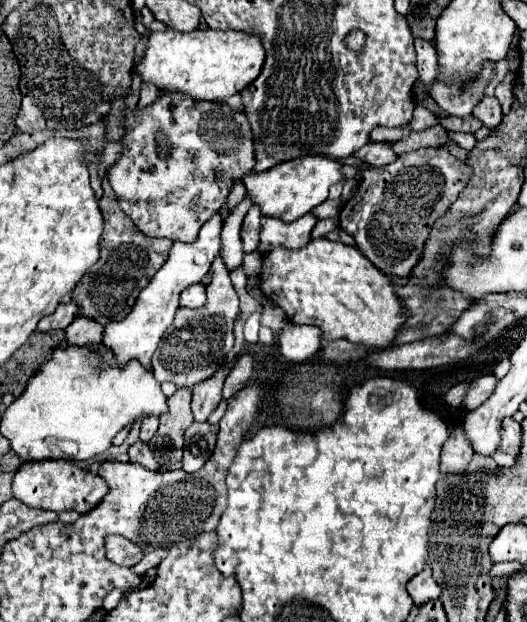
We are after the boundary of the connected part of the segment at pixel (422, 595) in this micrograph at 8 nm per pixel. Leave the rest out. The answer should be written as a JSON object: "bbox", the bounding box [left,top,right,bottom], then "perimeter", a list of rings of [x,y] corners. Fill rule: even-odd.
{"bbox":[408,566,440,606],"perimeter":[[[424,566],[424,570],[420,574],[416,574],[410,582],[408,582],[408,594],[412,596],[414,604],[420,606],[432,598],[440,598],[440,586],[436,584],[430,566]]]}

